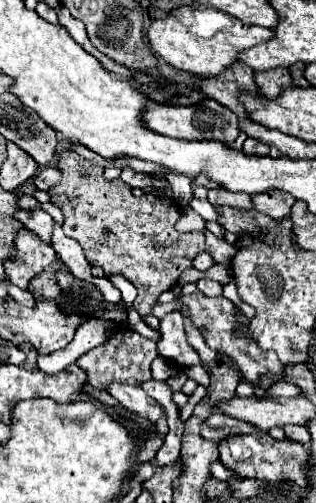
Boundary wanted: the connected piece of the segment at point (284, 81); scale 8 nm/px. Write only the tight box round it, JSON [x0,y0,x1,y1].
[255,68,293,100]

